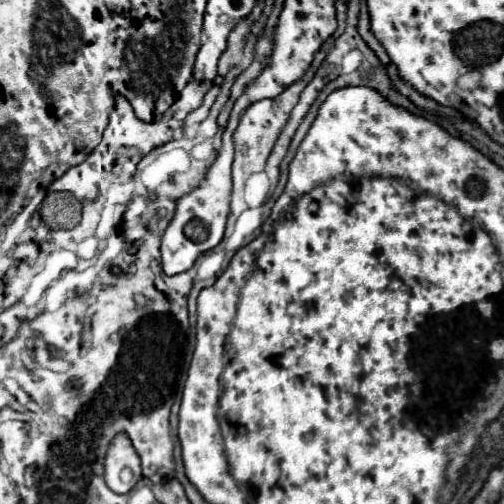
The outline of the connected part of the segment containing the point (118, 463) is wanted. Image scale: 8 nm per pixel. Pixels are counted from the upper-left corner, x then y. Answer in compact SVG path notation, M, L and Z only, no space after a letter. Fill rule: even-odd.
M117 435L109 447L105 461L107 487L119 495L129 493L141 479L139 455L131 447L127 435Z

